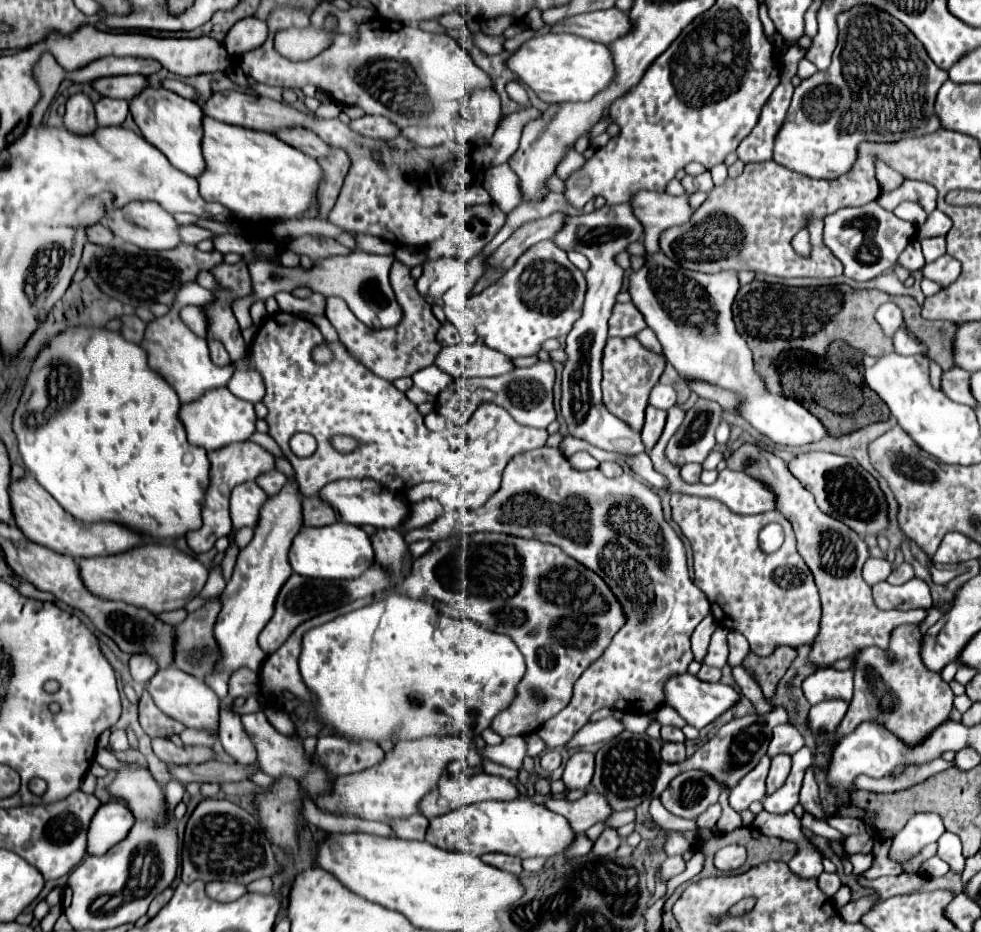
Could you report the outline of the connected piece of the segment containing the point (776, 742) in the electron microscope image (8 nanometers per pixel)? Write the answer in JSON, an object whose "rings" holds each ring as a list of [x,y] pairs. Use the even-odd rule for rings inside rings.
{"rings":[[[784,723],[774,727],[772,741],[768,747],[768,755],[774,757],[778,753],[796,753],[800,747],[804,747],[804,737],[798,733],[798,729],[792,723]]]}

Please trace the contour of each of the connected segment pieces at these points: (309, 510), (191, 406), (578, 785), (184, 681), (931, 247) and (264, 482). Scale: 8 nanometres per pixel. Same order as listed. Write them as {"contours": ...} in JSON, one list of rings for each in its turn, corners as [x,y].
{"contours":[[[[318,495],[304,499],[304,525],[320,527],[320,525],[330,525],[334,521],[338,521],[336,515],[332,515],[328,503],[318,501]]],[[[228,387],[208,391],[208,395],[200,395],[200,399],[196,399],[196,403],[182,403],[178,417],[186,429],[188,441],[198,447],[204,447],[206,451],[220,449],[228,443],[246,441],[256,431],[254,429],[254,421],[256,421],[254,405],[232,395],[228,391]]],[[[576,751],[564,767],[562,781],[570,791],[572,789],[588,791],[592,775],[594,775],[594,755],[588,751]]],[[[164,667],[164,669],[158,669],[158,673],[146,683],[146,691],[152,695],[158,709],[162,709],[172,719],[178,719],[186,727],[200,727],[208,731],[218,729],[220,699],[216,699],[216,693],[202,679],[192,677],[176,667]]],[[[932,237],[932,239],[920,241],[920,243],[922,243],[922,253],[924,253],[928,263],[946,253],[946,239],[944,237]]],[[[266,471],[264,475],[260,475],[260,479],[256,479],[256,483],[268,493],[268,495],[276,495],[284,483],[286,483],[286,475],[280,473],[280,471]]]]}

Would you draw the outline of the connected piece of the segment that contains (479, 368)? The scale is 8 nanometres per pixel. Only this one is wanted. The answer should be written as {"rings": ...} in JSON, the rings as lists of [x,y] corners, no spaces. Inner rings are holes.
{"rings":[[[460,343],[452,347],[442,347],[434,365],[440,367],[440,371],[444,373],[454,375],[454,379],[496,377],[514,369],[510,357],[490,347],[484,347],[482,343],[476,345]]]}

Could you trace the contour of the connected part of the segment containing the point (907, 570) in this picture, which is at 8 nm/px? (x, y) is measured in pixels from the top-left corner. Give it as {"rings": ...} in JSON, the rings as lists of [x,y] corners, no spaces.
{"rings":[[[902,563],[890,573],[890,577],[886,581],[892,583],[892,585],[902,585],[902,583],[910,581],[912,577],[914,577],[914,567],[910,563]]]}

